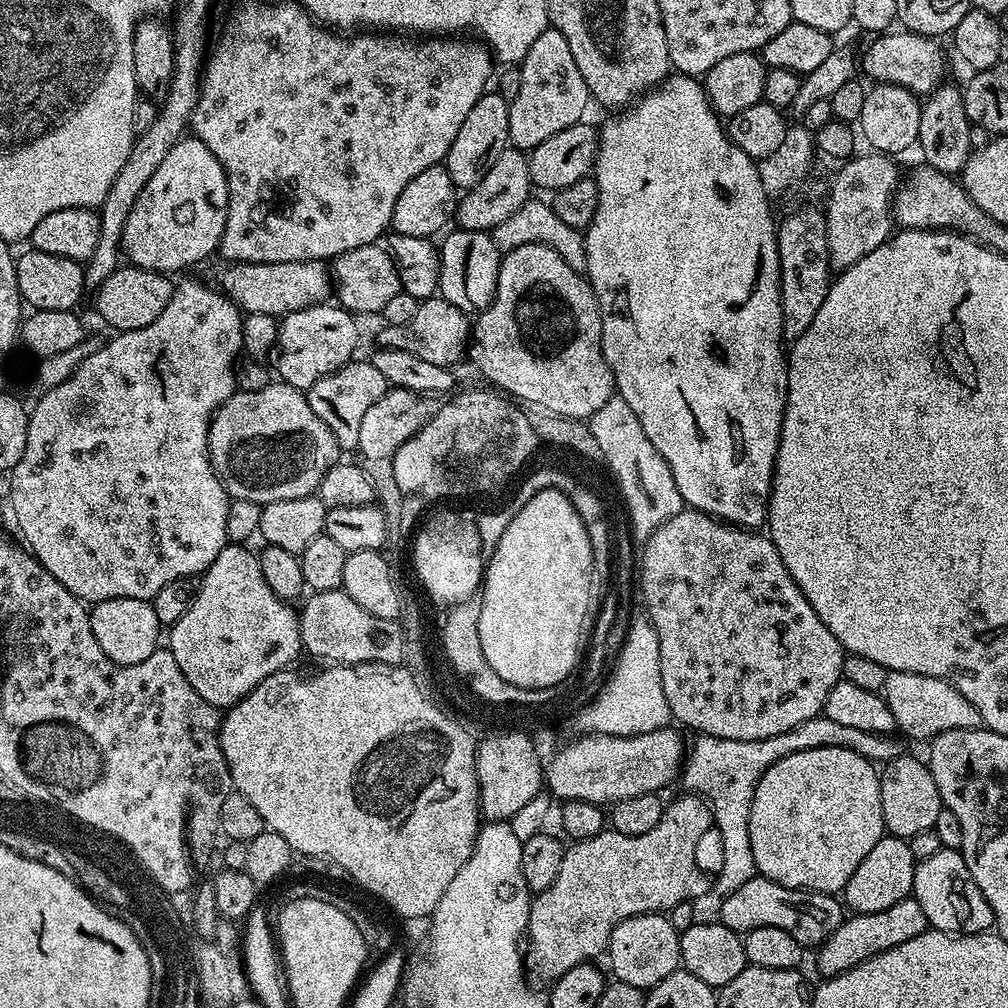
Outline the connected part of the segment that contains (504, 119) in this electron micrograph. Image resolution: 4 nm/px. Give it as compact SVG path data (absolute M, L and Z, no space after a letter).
M496 90L485 91L484 96L474 102L470 115L466 122L462 122L458 135L442 161L457 189L467 190L478 186L478 182L482 182L482 178L491 170L505 148L509 147L508 105L509 101L503 100Z

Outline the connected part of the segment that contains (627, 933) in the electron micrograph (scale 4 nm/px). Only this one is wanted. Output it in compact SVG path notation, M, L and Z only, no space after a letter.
M667 915L631 916L613 928L606 956L612 959L612 972L616 975L613 977L619 983L647 990L681 967L680 933Z

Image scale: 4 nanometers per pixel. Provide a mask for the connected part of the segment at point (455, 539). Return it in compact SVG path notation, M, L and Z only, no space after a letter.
M440 512L421 526L412 548L412 564L429 597L444 596L444 606L456 606L456 596L468 602L481 591L486 552L480 549L480 536L472 532L466 517L456 512Z

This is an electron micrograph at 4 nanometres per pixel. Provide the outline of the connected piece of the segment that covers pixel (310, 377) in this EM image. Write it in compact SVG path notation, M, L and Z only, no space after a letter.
M332 302L315 304L283 317L278 324L278 351L275 353L275 371L278 376L280 371L279 379L295 388L307 390L323 376L343 368L357 355L356 343L360 340L360 332L356 329L356 320L357 317L348 309Z

